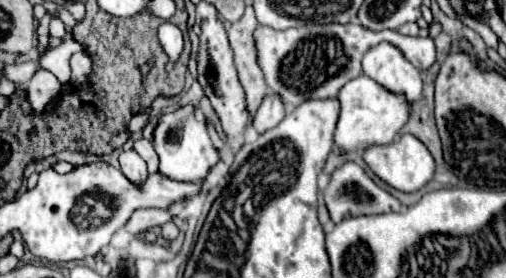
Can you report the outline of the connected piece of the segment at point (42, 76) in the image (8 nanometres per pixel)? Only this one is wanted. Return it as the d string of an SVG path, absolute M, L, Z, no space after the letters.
M37 69L35 75L31 77L29 85L27 85L27 95L29 95L29 103L31 103L31 111L35 115L41 115L45 105L59 95L61 91L61 83L57 81L57 77L47 71L47 69Z

